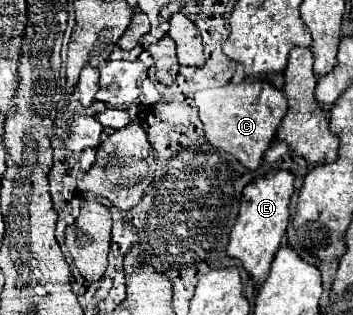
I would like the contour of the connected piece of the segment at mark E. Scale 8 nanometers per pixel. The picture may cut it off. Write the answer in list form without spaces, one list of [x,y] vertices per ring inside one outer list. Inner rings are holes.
[[[291,171],[267,173],[261,177],[255,177],[243,189],[241,211],[239,211],[237,223],[231,229],[227,253],[243,261],[247,273],[255,279],[257,285],[261,285],[269,277],[271,261],[275,257],[275,251],[281,247],[281,239],[289,223],[289,201],[293,197],[293,179],[295,177]]]

